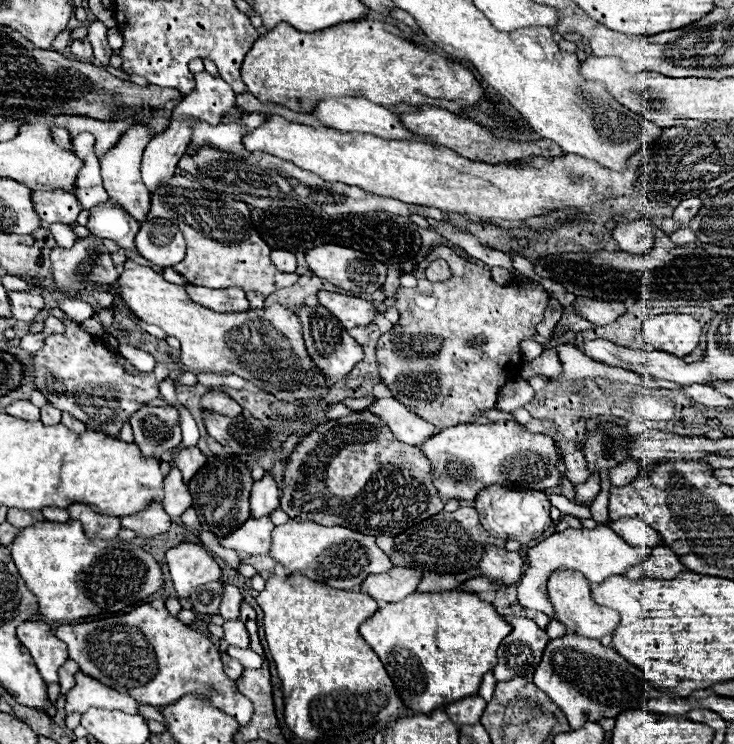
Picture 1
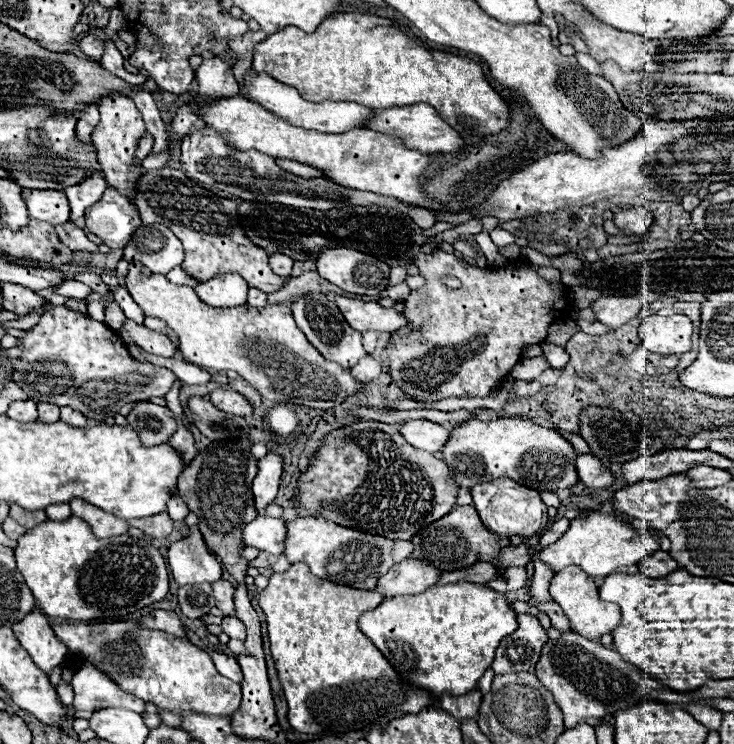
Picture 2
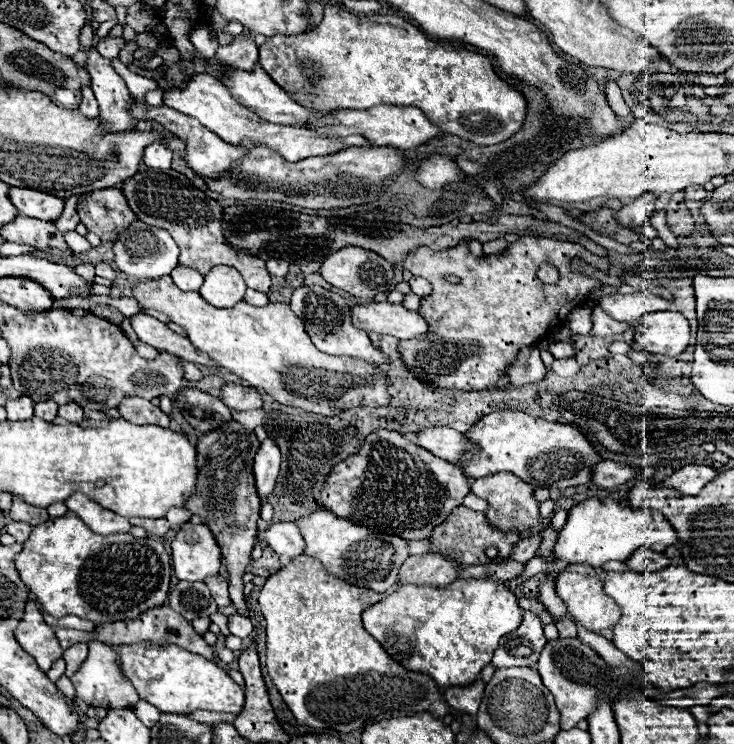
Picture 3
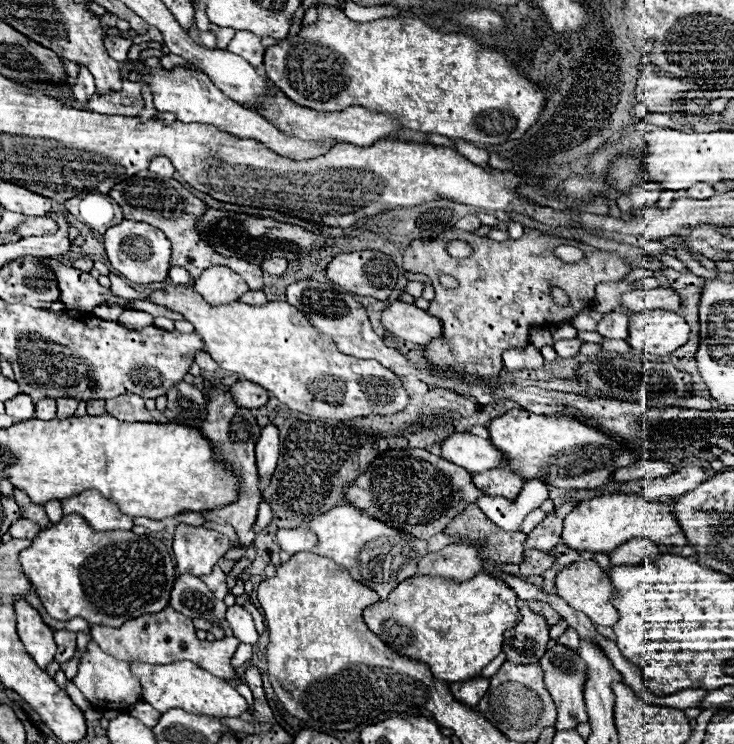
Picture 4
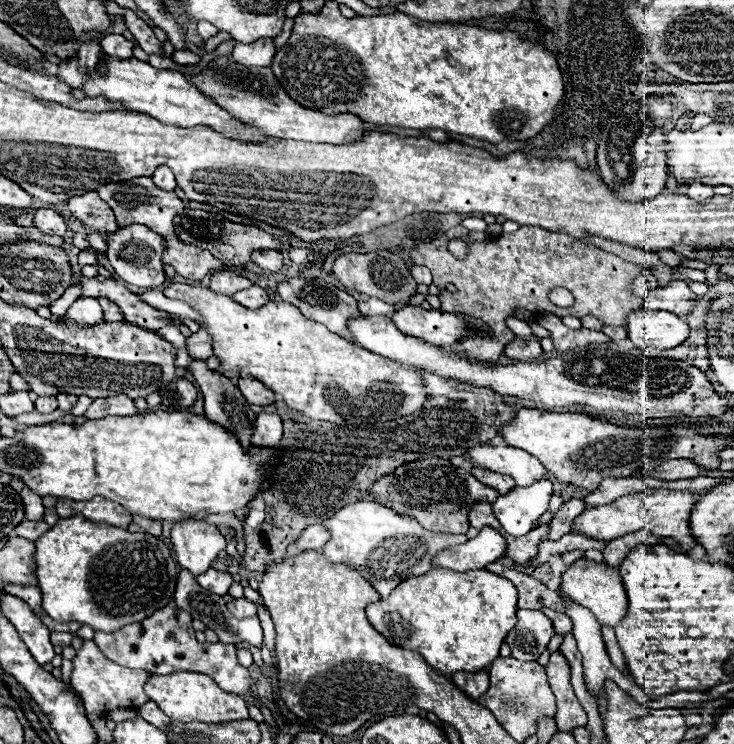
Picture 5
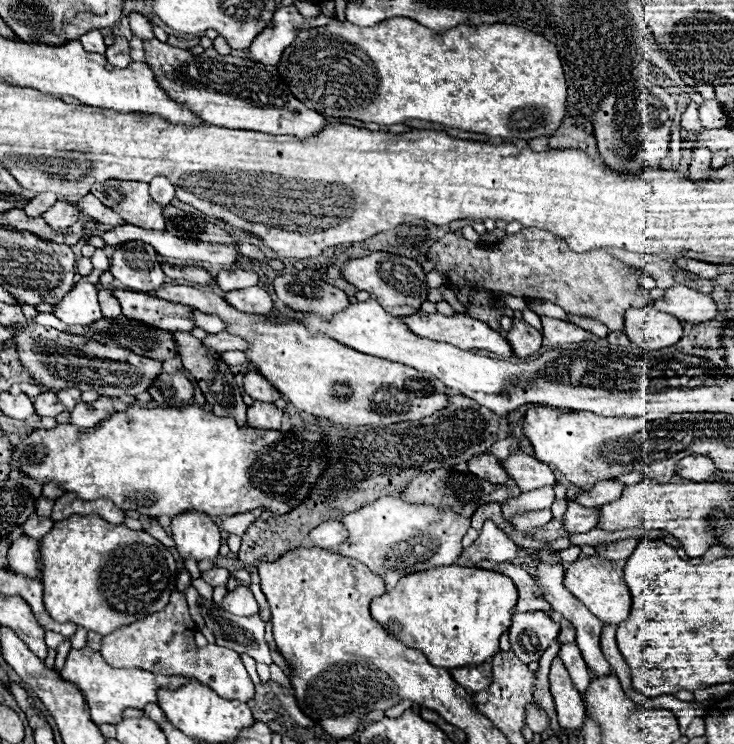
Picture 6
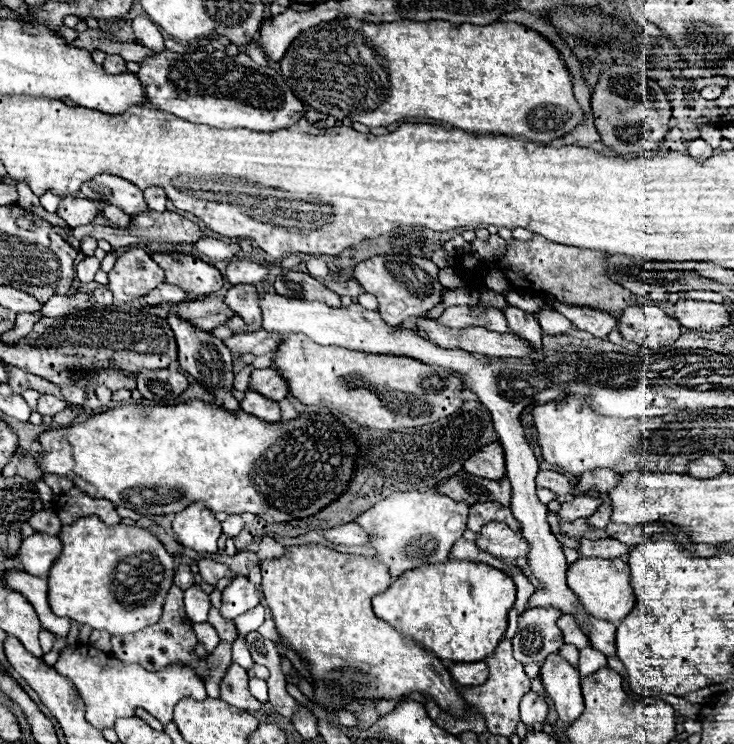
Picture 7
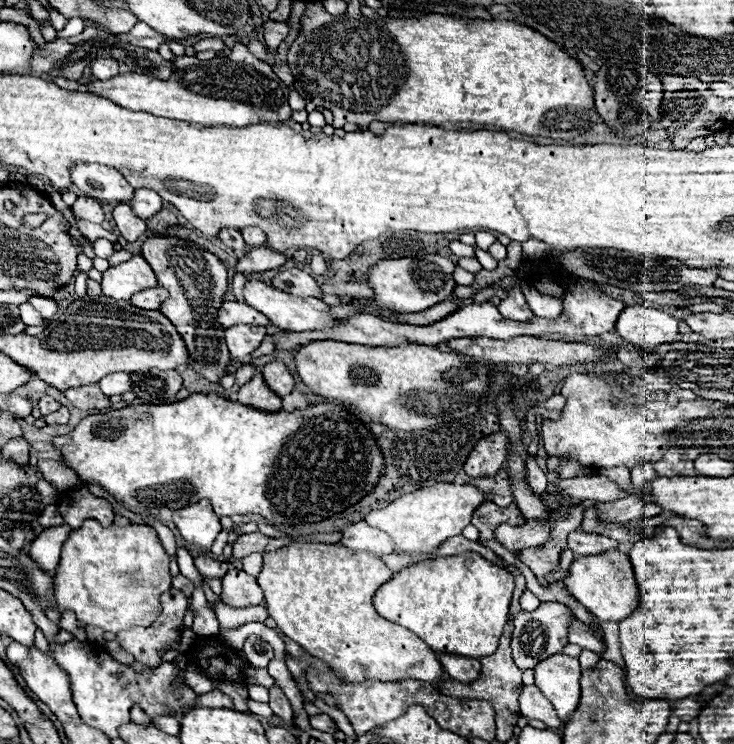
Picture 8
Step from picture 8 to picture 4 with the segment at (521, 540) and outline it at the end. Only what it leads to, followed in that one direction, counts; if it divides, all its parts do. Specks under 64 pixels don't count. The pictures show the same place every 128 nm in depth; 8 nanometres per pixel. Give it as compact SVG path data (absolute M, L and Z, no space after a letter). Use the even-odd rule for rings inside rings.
M470 542L450 544L440 552L430 552L418 564L418 576L444 576L454 580L468 580L482 570L480 548Z

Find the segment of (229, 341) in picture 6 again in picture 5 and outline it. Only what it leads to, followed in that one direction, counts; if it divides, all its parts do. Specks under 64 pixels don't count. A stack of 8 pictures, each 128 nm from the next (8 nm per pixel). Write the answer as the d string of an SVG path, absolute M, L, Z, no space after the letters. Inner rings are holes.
M198 330L196 334L192 334L186 340L186 348L188 348L188 354L192 358L206 360L206 358L210 358L214 354L214 340L206 330Z

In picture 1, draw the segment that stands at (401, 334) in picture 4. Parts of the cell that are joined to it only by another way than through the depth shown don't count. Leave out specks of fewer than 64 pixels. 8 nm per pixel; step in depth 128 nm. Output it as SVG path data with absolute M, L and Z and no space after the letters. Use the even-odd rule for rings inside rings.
M322 290L318 292L318 300L342 322L344 328L368 326L378 316L378 308L372 302L366 302L362 298Z

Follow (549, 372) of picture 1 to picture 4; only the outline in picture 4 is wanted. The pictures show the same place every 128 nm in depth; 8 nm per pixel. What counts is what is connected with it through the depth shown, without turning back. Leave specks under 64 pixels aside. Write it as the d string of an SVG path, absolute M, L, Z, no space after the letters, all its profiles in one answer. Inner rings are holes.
M572 338L572 340L558 340L554 342L554 350L558 352L560 358L570 358L570 356L576 356L578 350L582 346L582 340L578 338Z

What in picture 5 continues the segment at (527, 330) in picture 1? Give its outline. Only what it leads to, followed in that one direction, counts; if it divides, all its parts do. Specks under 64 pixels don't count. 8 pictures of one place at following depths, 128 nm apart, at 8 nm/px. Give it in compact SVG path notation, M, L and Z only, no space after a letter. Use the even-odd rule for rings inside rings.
M456 226L438 239L420 242L414 250L410 250L410 260L413 265L430 268L434 284L442 288L440 310L484 320L492 328L492 336L472 334L456 346L458 354L480 362L496 362L504 346L514 340L514 334L506 328L506 318L514 316L516 308L530 312L552 312L560 318L566 314L576 318L596 316L604 322L604 326L626 326L626 316L632 308L642 308L644 302L634 296L632 306L630 290L630 284L640 276L642 268L604 252L594 244L578 242L568 234L542 230L538 226L520 226L514 234L502 234L496 240L470 240L468 230ZM454 238L468 240L468 254L462 262L468 266L458 266L458 258L448 250L448 242ZM446 284L452 284L456 290L452 294L444 294ZM554 288L568 288L574 294L574 306L558 308L552 304L548 294Z

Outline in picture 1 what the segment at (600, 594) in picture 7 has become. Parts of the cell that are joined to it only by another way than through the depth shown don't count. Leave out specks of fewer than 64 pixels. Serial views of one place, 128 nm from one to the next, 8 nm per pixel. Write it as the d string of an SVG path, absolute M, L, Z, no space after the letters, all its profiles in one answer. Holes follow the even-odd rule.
M562 570L558 574L552 574L548 580L548 596L554 604L556 620L562 622L570 634L580 634L584 638L600 640L612 634L620 624L620 614L616 610L610 610L594 602L590 594L590 582L578 570Z

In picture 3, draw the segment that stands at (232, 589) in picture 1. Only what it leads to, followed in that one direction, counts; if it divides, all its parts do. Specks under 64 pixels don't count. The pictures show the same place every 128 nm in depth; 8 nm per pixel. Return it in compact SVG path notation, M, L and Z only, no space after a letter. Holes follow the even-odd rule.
M218 574L216 576L210 576L204 582L208 584L210 594L212 594L212 598L216 600L218 606L230 606L232 604L230 602L230 596L228 596L228 582L222 576L218 576Z

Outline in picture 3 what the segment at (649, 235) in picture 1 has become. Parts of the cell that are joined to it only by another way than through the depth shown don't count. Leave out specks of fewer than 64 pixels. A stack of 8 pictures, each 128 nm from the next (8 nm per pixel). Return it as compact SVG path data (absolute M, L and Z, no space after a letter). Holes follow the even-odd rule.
M642 194L642 196L636 198L636 202L624 204L616 212L616 220L622 226L642 226L654 214L654 204L656 204L656 196L654 194Z

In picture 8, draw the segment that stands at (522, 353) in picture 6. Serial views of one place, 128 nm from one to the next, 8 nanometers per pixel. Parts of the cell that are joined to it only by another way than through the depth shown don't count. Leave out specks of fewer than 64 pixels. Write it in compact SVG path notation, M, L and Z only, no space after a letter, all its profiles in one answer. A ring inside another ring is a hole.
M514 284L512 288L506 290L508 296L500 302L498 310L504 318L510 318L510 320L518 320L518 322L526 322L530 320L534 314L530 314L530 308L526 306L526 300L524 300L524 294L520 290L518 284Z

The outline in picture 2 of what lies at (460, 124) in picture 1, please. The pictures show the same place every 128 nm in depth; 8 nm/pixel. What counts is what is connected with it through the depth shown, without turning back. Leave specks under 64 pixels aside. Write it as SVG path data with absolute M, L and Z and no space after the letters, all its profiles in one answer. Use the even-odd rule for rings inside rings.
M422 104L420 106L394 106L392 110L374 110L374 116L362 128L376 130L386 136L398 138L398 140L402 140L402 144L406 148L418 150L422 154L456 152L464 144L464 140L460 138L460 134L456 130L450 130L450 126L446 126L446 122L442 122L442 118L438 118L438 114L434 114L434 110L430 110L430 106L422 106Z

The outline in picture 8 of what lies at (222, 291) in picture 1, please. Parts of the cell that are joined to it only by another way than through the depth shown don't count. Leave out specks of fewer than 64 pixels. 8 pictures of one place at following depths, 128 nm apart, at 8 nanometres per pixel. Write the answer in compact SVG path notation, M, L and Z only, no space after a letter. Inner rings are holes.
M256 246L252 250L246 252L246 256L242 256L236 264L236 272L240 274L250 274L250 272L264 272L264 270L272 270L278 268L282 264L286 264L290 260L288 254L284 252L276 252L272 248L266 246Z

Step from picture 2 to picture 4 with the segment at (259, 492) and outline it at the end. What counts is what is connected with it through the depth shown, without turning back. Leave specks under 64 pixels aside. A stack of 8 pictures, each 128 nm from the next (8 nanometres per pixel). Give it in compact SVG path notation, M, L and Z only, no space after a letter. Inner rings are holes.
M266 424L260 432L260 438L256 442L256 462L258 462L258 472L260 476L272 476L276 468L276 460L280 454L280 432L276 424Z

